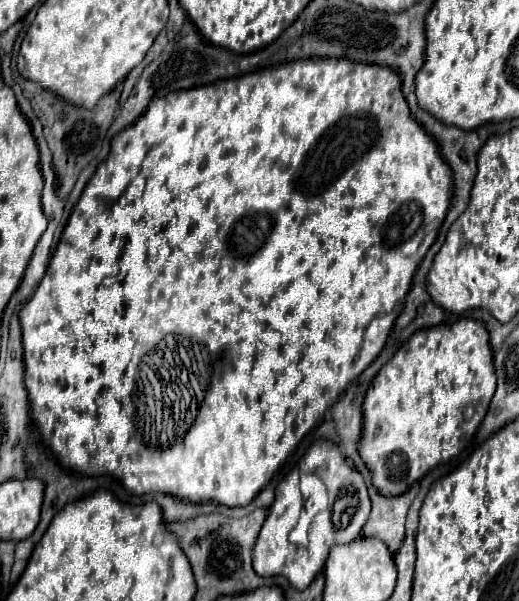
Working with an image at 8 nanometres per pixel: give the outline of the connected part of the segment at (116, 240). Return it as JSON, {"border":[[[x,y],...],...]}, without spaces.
{"border":[[[306,59],[306,61],[292,61],[288,65],[288,75],[284,79],[278,79],[274,71],[264,69],[250,75],[216,81],[188,89],[188,91],[176,91],[168,97],[156,97],[144,115],[128,129],[118,133],[112,139],[112,149],[108,159],[96,169],[94,177],[88,181],[88,185],[82,191],[80,201],[76,203],[68,225],[62,233],[62,239],[50,259],[48,271],[42,277],[38,289],[30,297],[30,301],[20,311],[20,325],[22,325],[22,343],[24,343],[24,367],[26,367],[26,389],[28,389],[28,401],[30,401],[30,419],[34,423],[32,429],[40,435],[40,441],[52,451],[52,455],[60,461],[60,465],[68,471],[78,471],[86,475],[104,475],[110,473],[128,487],[136,495],[144,493],[168,493],[178,499],[188,499],[192,503],[202,501],[216,501],[220,505],[228,507],[242,507],[248,505],[256,493],[272,479],[276,469],[286,462],[286,457],[294,451],[294,447],[300,443],[303,437],[322,421],[328,407],[332,407],[338,397],[344,393],[350,381],[354,381],[382,351],[388,333],[398,319],[406,293],[410,289],[414,271],[418,263],[422,261],[428,247],[434,243],[438,229],[450,209],[452,203],[452,173],[448,169],[448,163],[442,159],[438,145],[434,139],[424,131],[422,125],[418,125],[408,109],[408,103],[402,95],[402,79],[400,75],[384,65],[366,65],[366,63],[350,63],[346,59]]]}

